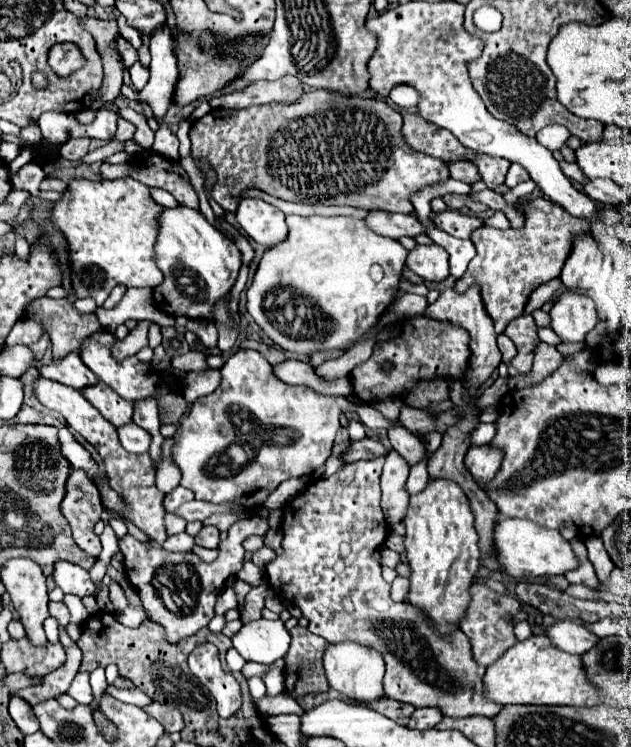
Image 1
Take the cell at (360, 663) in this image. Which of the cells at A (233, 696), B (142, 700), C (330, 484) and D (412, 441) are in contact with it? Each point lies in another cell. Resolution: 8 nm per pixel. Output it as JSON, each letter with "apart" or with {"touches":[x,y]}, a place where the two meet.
{"A":"apart","B":"apart","C":{"touches":[369,648]},"D":"apart"}

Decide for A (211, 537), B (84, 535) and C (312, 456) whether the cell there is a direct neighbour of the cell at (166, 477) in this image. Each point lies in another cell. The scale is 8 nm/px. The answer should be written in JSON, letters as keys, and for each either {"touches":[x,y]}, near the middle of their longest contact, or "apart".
{"A":"apart","B":"apart","C":{"touches":[175,461]}}

